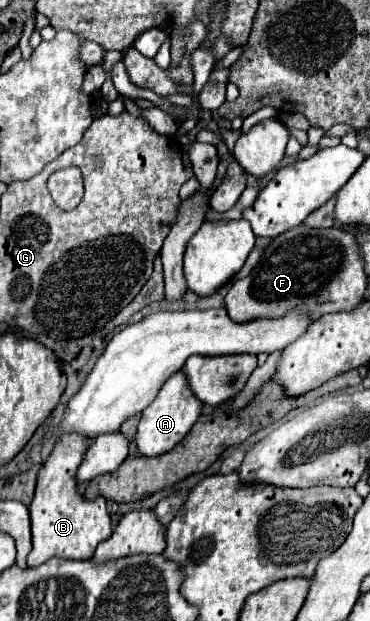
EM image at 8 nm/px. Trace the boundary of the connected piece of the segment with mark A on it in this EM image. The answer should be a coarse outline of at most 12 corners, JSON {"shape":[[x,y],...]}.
{"shape":[[185,373],[169,377],[141,413],[139,453],[173,449],[203,403]]}

